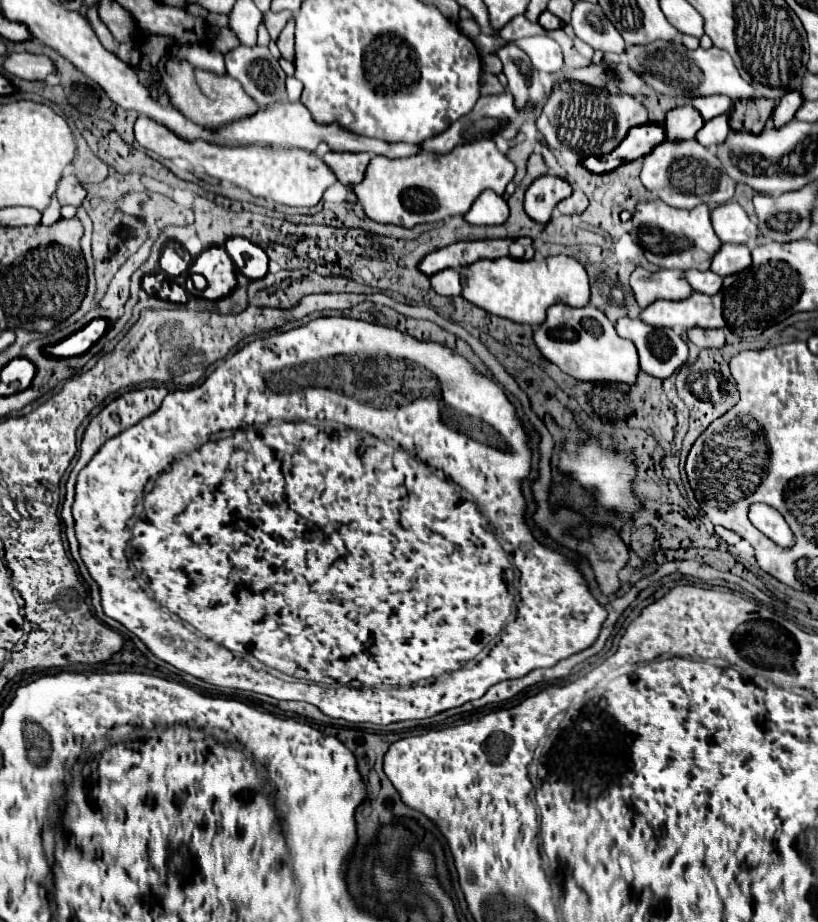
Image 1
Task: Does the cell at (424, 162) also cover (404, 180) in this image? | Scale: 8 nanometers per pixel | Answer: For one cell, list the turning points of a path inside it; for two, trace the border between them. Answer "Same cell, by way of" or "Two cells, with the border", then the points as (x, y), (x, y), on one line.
Same cell, by way of (418, 177)

